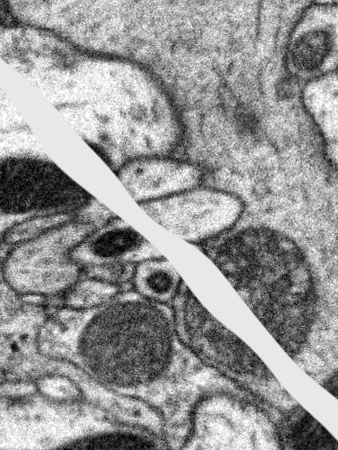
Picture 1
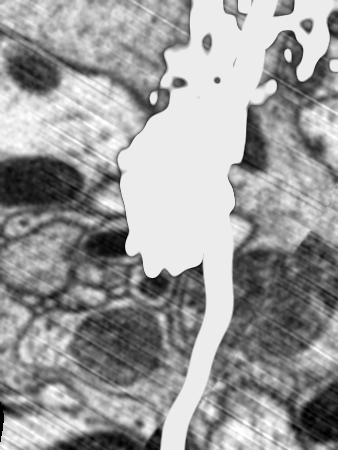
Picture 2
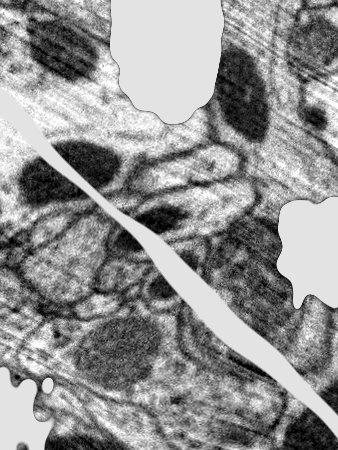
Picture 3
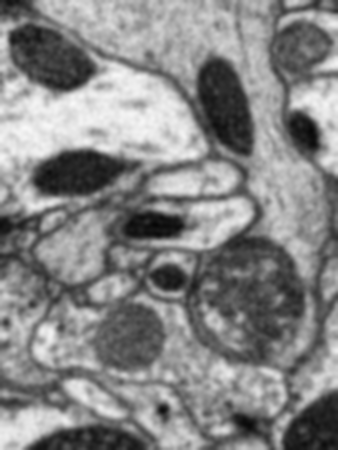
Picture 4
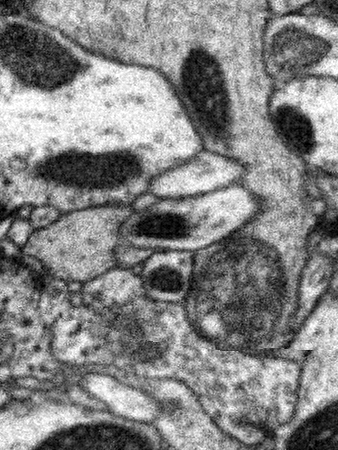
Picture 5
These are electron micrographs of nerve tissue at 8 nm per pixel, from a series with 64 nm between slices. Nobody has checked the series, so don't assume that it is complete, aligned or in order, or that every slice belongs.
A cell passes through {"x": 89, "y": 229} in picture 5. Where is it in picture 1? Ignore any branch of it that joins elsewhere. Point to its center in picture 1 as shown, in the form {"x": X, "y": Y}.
{"x": 40, "y": 267}

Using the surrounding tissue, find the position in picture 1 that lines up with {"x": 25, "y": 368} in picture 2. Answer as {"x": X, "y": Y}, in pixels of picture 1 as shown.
{"x": 35, "y": 362}

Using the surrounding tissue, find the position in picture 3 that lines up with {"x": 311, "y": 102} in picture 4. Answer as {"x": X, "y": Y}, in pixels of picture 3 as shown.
{"x": 326, "y": 94}

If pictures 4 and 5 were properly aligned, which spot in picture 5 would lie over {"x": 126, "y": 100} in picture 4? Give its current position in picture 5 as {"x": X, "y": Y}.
{"x": 115, "y": 99}

